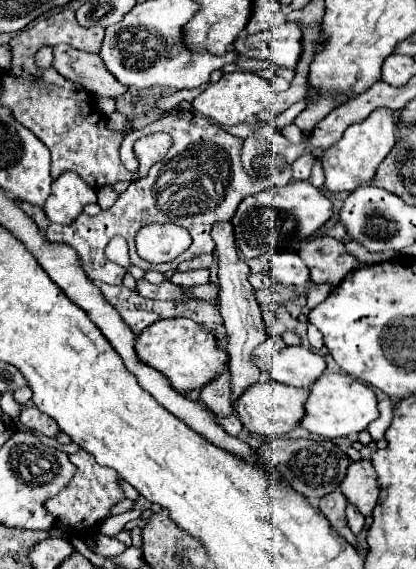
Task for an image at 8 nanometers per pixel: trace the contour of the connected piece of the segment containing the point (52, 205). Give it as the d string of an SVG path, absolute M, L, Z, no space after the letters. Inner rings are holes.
M67 171L51 185L51 195L45 201L45 213L51 223L69 225L77 219L87 203L97 203L95 189L91 189L79 175Z

